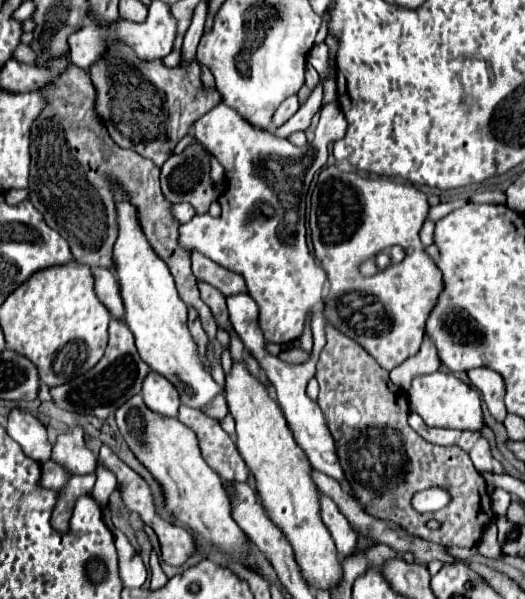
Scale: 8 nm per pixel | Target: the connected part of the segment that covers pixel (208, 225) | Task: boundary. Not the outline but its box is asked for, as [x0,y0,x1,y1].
[178,103,346,343]

